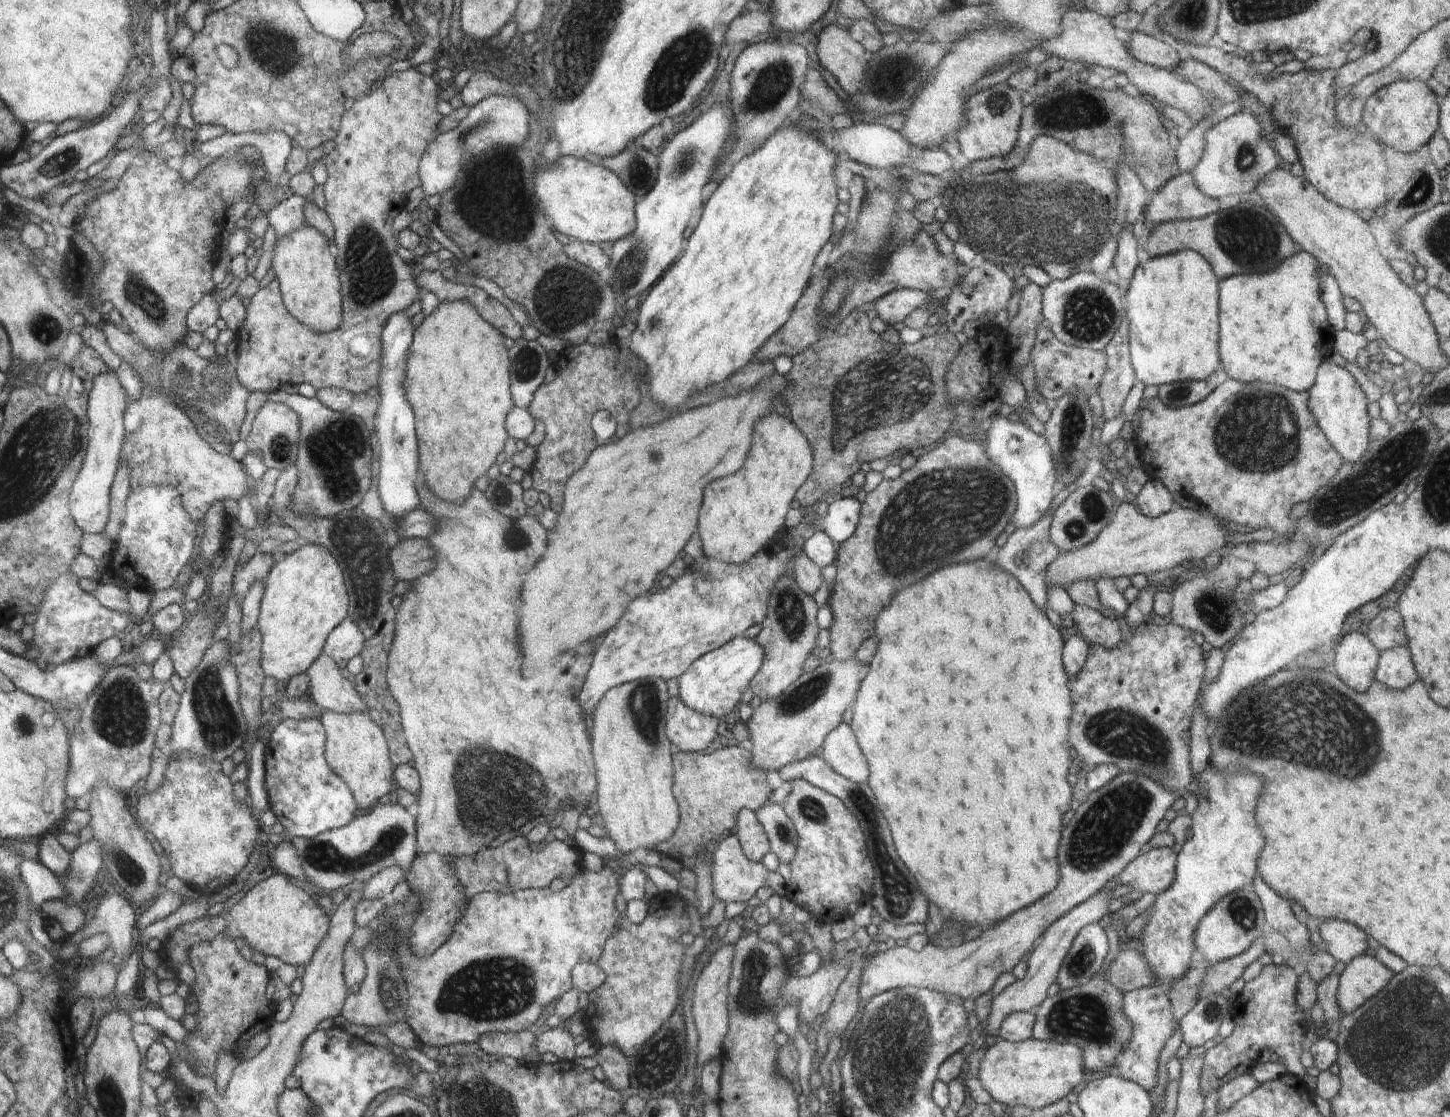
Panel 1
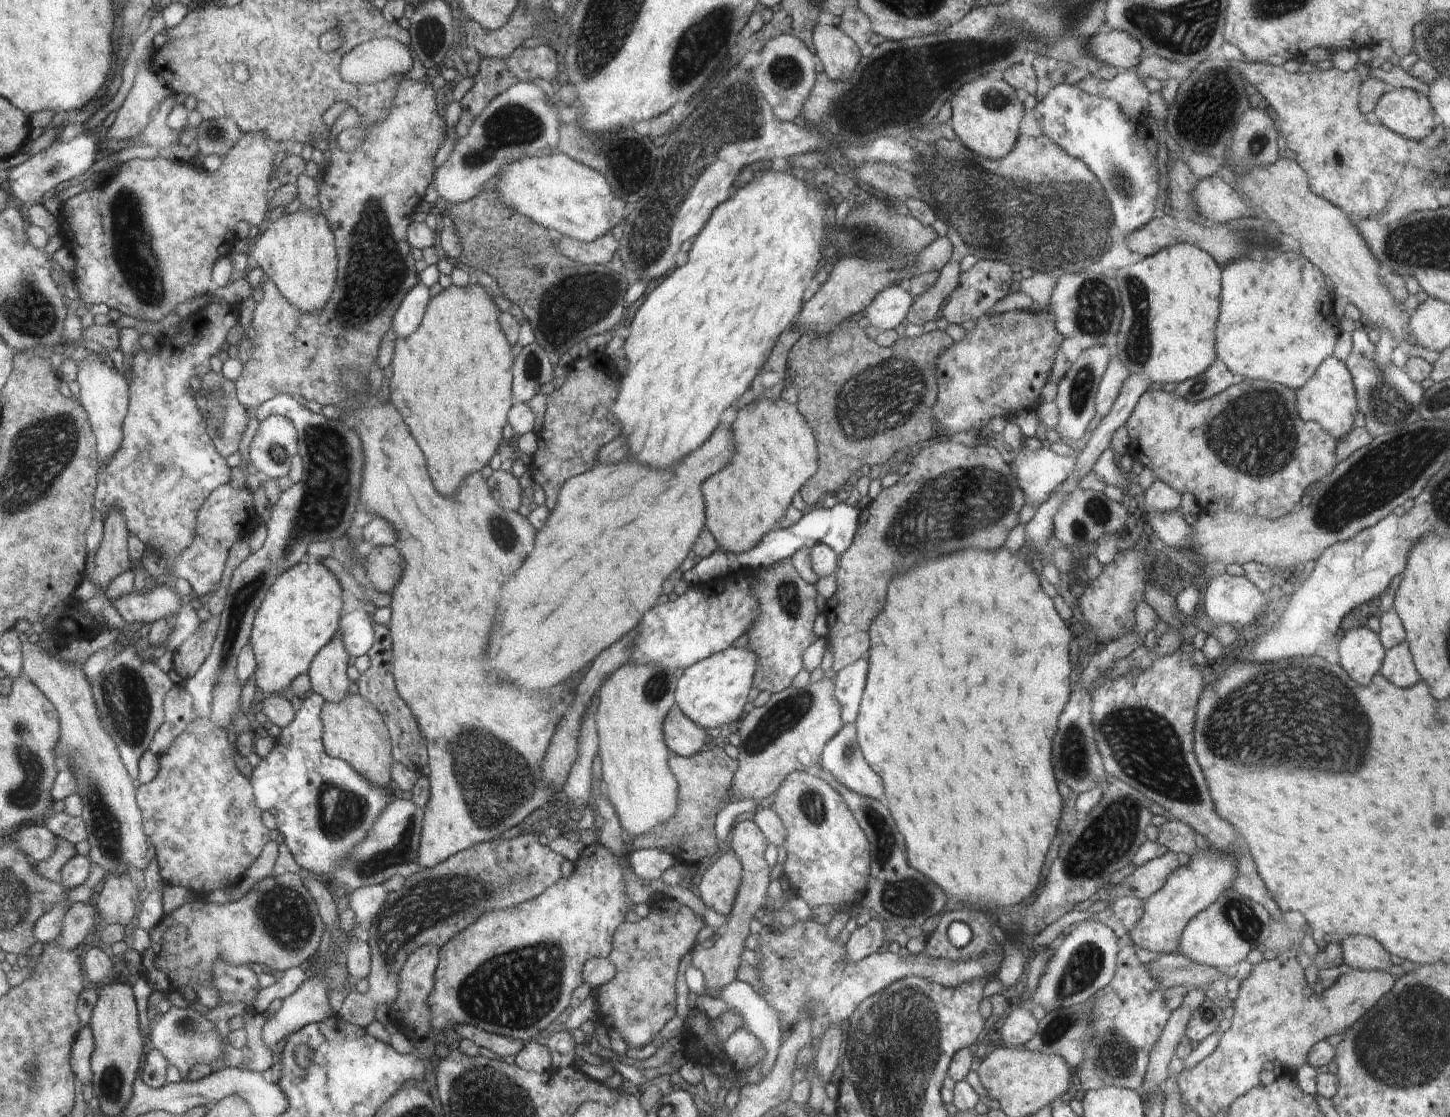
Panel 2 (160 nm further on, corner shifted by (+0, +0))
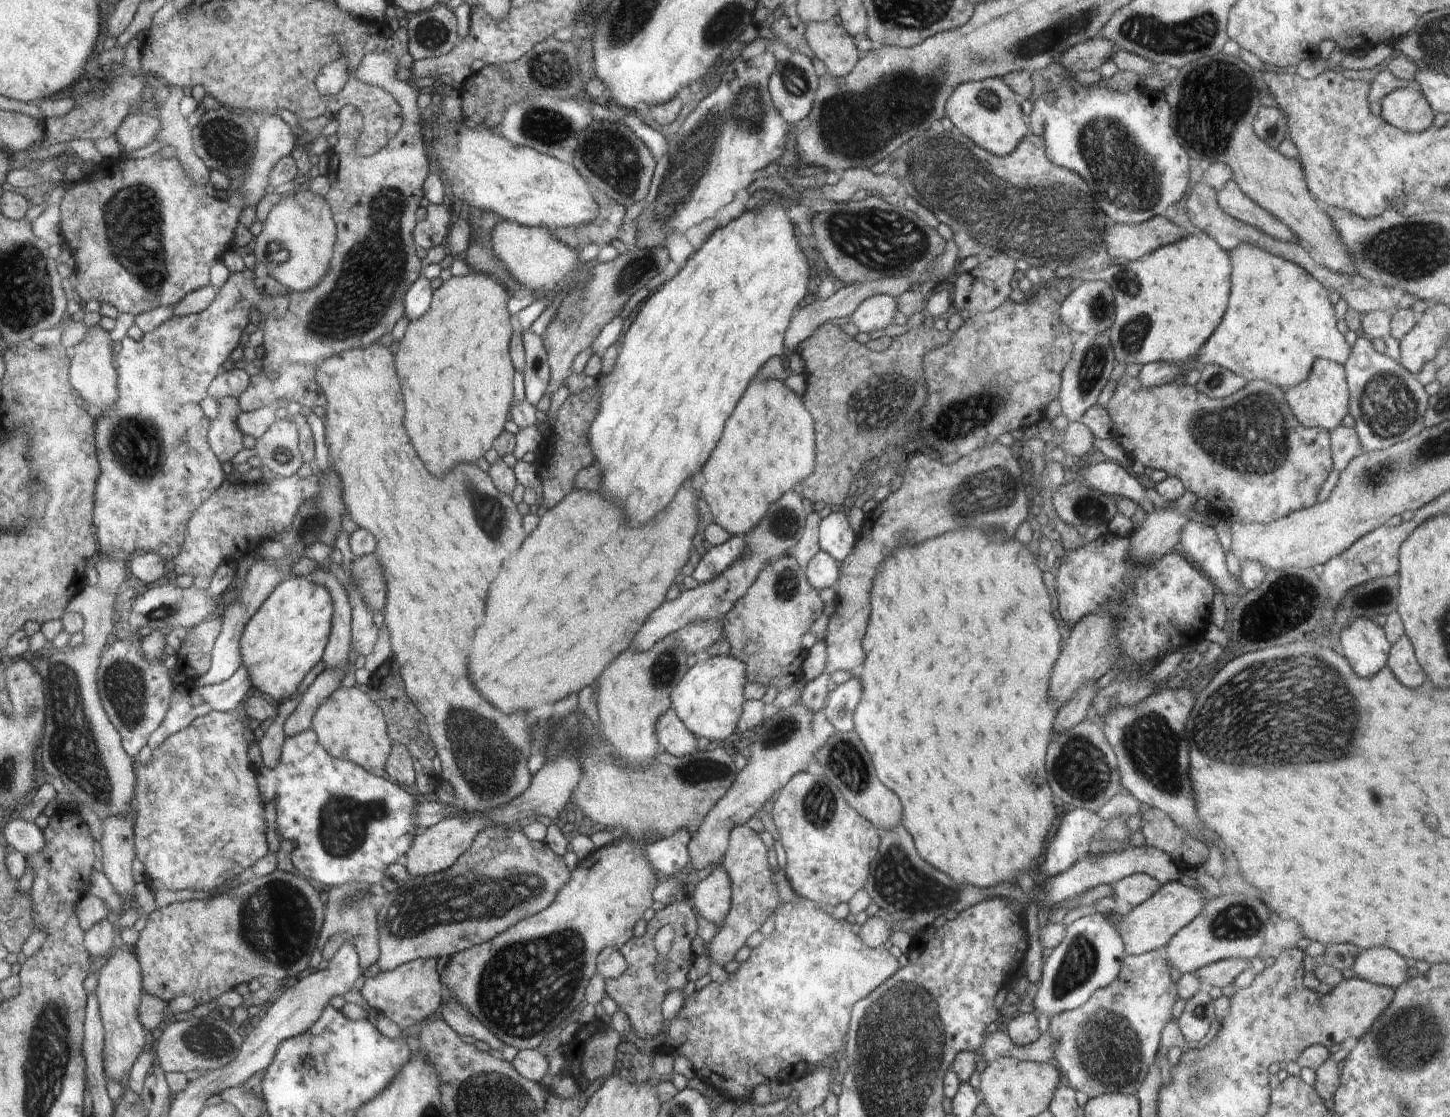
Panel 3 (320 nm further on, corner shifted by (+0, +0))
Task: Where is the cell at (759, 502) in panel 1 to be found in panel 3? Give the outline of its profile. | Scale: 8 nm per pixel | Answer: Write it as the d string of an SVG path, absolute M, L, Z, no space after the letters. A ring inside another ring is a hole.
M757 374L745 391L742 406L733 410L734 418L726 422L726 434L722 434L718 450L714 450L714 458L710 458L706 470L702 470L708 482L701 492L711 508L713 522L724 527L731 536L742 537L758 526L774 501L813 473L814 446L817 446L811 412L802 406L792 389L784 386L784 380ZM722 488L732 492L732 500L718 500Z

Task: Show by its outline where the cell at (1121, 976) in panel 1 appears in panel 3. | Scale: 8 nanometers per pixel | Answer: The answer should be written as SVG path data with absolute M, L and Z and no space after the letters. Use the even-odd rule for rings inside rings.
M1233 958L1218 961L1208 966L1202 967L1196 973L1199 976L1199 987L1211 988L1218 986L1230 986L1240 972L1250 968L1252 959Z

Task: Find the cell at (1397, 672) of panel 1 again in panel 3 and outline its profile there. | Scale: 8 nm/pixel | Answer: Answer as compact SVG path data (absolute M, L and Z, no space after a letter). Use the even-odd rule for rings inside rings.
M1406 634L1391 645L1387 665L1397 680L1408 688L1418 688L1426 678L1425 672L1416 658L1412 643Z

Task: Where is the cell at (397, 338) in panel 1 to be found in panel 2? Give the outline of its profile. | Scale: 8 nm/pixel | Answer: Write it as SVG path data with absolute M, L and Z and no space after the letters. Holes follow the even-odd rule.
M418 283L401 302L401 308L394 313L394 330L398 337L410 337L421 326L425 309L428 308L429 288Z

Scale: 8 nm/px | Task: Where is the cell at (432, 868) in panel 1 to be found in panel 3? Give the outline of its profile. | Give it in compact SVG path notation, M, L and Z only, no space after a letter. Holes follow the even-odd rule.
M433 958L413 959L392 972L382 971L374 977L365 973L359 984L360 994L369 1006L388 1016L401 1030L418 1022L421 1024L440 1008L445 999L444 984L436 970L436 963L437 959Z

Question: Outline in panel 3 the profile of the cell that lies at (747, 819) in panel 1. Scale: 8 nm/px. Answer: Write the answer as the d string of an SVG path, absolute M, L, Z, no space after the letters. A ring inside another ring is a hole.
M738 825L729 834L729 848L724 856L720 866L728 872L732 882L733 900L728 916L725 918L723 925L719 927L709 948L709 956L717 964L725 968L734 954L744 946L750 934L760 930L762 922L772 916L776 904L778 904L778 892L776 892L776 882L772 882L772 870L768 864L766 856L766 846L762 844L760 836L754 832L748 825Z

